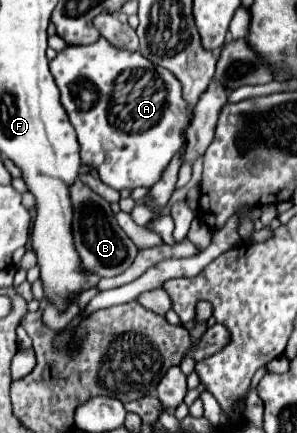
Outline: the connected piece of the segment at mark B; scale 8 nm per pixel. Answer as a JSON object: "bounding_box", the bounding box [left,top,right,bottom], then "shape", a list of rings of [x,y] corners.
{"bounding_box":[71,180,137,278],"shape":[[[75,180],[75,184],[71,186],[71,206],[73,206],[73,242],[75,250],[79,252],[83,268],[107,278],[131,266],[133,258],[137,256],[137,246],[117,224],[109,202],[95,194],[91,188],[87,188],[81,180]]]}

